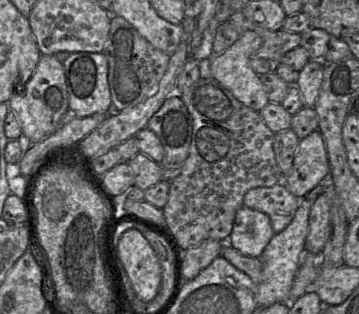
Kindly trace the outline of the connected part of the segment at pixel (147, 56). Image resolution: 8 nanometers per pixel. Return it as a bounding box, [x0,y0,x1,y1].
[102,16,170,111]

